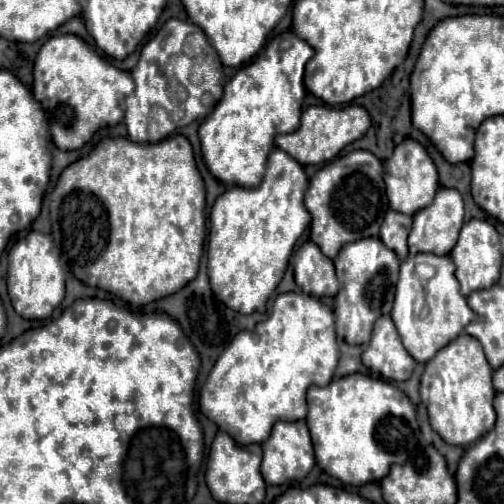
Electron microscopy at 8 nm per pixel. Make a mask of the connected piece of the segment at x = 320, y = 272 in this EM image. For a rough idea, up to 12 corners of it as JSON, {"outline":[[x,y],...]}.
{"outline":[[306,241],[292,255],[296,285],[334,297],[334,263]]}

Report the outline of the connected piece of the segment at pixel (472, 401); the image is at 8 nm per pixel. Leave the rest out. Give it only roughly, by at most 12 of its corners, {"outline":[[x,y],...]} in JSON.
{"outline":[[462,333],[422,373],[432,429],[466,447],[494,427],[492,367]]}

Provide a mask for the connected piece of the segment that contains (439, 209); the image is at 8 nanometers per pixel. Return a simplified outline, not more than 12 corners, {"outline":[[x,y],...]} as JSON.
{"outline":[[456,189],[414,215],[410,255],[448,255],[464,223]]}

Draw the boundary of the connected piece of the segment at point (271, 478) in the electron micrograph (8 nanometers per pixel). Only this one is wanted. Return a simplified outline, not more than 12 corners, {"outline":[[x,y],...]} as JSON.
{"outline":[[276,421],[262,443],[268,485],[316,463],[306,421]]}

